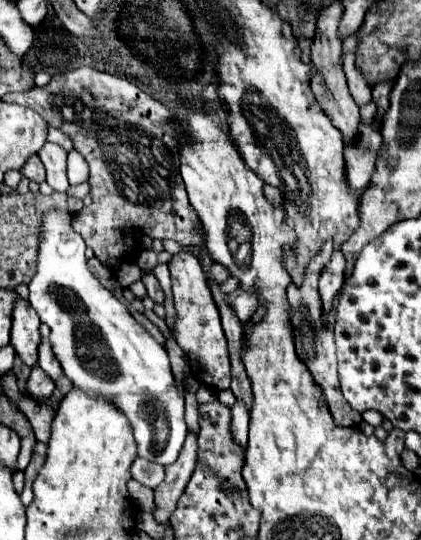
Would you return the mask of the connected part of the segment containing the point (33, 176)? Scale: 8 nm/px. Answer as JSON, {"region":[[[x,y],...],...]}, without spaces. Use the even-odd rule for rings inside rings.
{"region":[[[33,154],[21,168],[21,174],[27,176],[29,180],[35,180],[35,182],[45,182],[45,168],[43,168],[43,162],[39,160],[37,154]]]}

